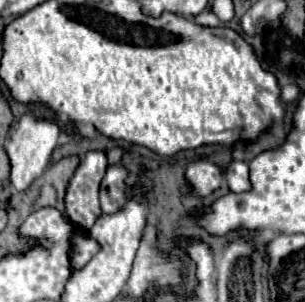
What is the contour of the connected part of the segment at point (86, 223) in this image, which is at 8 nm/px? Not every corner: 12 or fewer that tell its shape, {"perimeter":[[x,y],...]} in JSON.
{"perimeter":[[89,151],[69,181],[71,223],[89,231],[103,213],[103,151]]}

